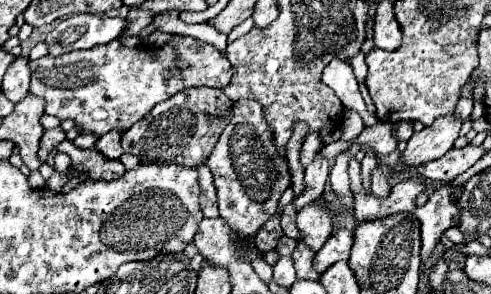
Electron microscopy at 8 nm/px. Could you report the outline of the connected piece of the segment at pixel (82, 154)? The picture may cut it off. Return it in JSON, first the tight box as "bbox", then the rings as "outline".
{"bbox":[56,140,126,180],"outline":[[[62,140],[56,148],[72,158],[72,166],[76,166],[76,176],[88,172],[90,178],[96,180],[116,180],[126,172],[120,160],[110,160],[96,148],[80,150],[70,140]]]}

